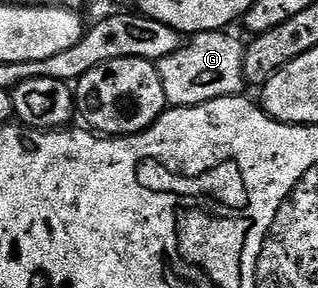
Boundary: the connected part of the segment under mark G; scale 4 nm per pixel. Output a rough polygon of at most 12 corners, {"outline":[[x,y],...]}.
{"outline":[[199,32],[158,61],[169,105],[245,91],[244,50]]}

